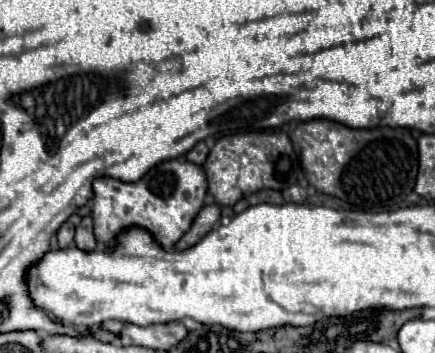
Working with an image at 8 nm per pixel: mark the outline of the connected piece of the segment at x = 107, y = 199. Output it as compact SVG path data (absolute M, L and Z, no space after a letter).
M177 159L159 163L143 179L135 183L117 181L111 177L99 177L93 183L95 235L99 241L109 245L119 231L131 225L139 225L151 231L153 237L165 249L173 249L173 245L191 227L195 215L203 207L203 199L207 190L208 183L203 167L189 163L189 161L177 161Z

